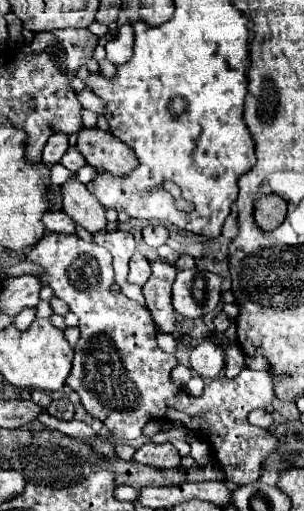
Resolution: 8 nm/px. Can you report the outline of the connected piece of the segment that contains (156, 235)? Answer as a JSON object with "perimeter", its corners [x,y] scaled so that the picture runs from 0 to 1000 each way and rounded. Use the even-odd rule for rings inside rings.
{"perimeter":[[[526,436],[480,440],[467,448],[467,460],[474,460],[480,479],[493,479],[493,483],[526,483],[526,479],[539,479],[553,472],[553,448],[539,440],[526,440]]]}

